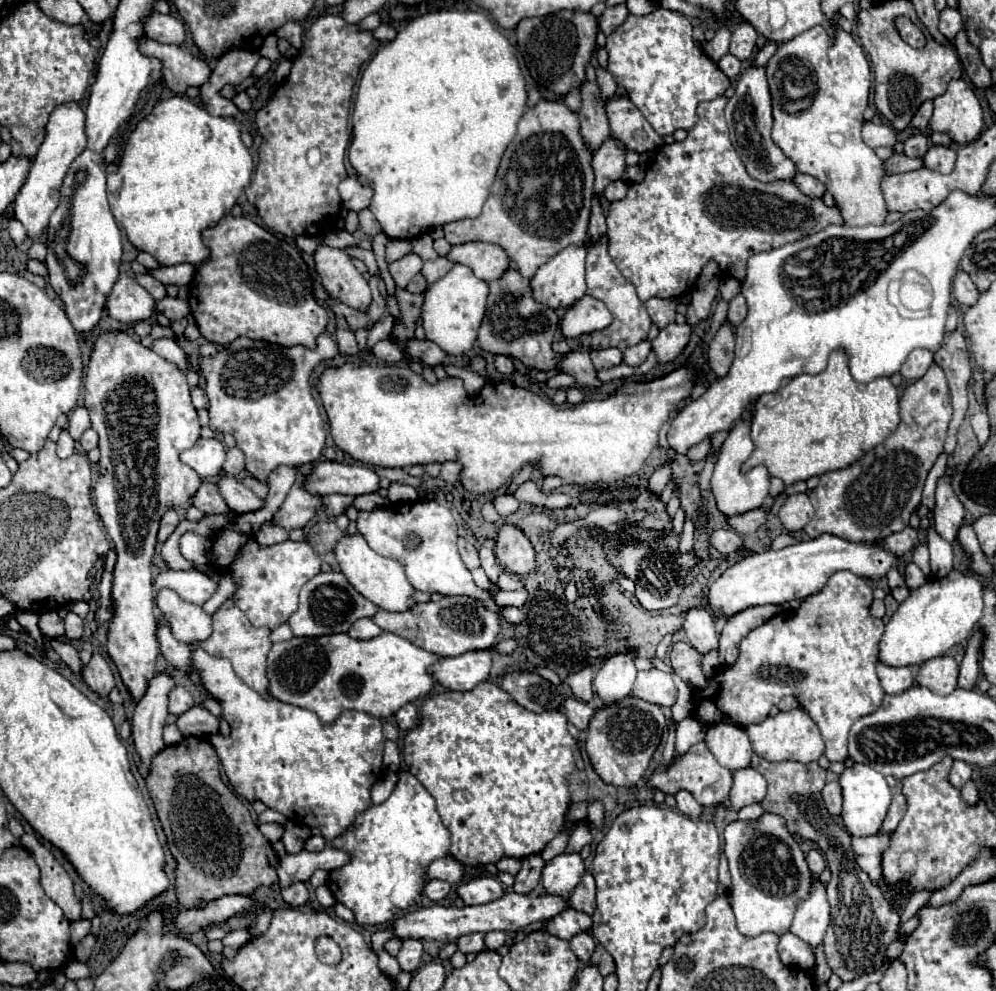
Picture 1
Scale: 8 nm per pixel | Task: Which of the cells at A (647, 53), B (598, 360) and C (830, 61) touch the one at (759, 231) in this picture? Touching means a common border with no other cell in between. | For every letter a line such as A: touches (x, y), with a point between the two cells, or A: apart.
A: touches (696, 109)
B: apart
C: touches (839, 213)

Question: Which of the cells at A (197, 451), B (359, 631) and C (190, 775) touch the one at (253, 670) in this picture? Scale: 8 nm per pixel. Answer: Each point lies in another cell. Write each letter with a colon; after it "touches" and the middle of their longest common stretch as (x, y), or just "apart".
A: apart
B: apart
C: apart

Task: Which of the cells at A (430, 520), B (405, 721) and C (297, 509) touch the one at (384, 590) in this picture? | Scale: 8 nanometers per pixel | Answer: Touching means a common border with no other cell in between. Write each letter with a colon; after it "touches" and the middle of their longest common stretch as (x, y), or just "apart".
A: touches (388, 558)
B: apart
C: apart

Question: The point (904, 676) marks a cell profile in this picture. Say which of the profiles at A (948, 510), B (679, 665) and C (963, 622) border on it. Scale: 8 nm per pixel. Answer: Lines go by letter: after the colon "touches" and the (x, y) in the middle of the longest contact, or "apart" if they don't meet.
A: apart
B: touches (878, 679)
C: touches (891, 666)

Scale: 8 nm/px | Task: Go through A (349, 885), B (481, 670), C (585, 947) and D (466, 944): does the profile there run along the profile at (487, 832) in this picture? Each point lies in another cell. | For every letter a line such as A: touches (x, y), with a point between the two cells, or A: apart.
A: touches (435, 807)
B: touches (470, 689)
C: apart
D: apart

